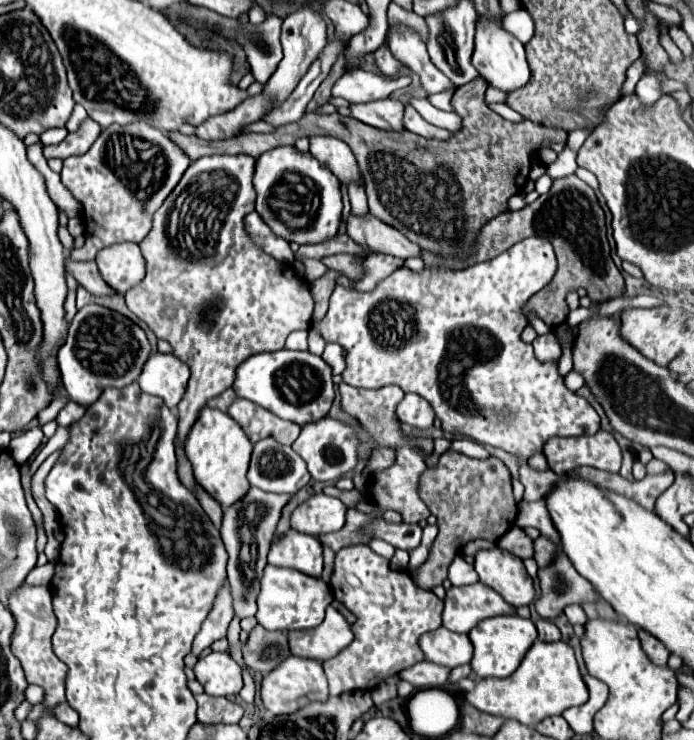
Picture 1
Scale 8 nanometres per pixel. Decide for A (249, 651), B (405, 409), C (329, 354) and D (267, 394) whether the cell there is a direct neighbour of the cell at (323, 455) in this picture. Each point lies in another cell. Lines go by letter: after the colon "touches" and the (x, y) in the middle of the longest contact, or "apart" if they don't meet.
A: apart
B: apart
C: apart
D: touches (315, 420)

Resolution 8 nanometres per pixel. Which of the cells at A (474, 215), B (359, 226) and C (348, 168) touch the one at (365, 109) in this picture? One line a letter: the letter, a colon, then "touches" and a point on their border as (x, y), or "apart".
A: touches (374, 125)
B: apart
C: apart

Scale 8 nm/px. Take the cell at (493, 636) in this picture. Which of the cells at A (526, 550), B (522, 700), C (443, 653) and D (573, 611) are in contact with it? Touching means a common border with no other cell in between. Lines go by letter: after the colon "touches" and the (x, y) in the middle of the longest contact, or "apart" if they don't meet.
A: apart
B: touches (514, 671)
C: touches (472, 647)
D: apart

